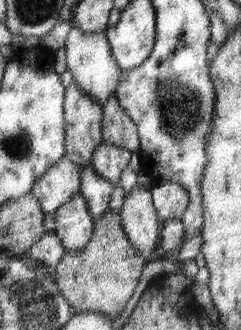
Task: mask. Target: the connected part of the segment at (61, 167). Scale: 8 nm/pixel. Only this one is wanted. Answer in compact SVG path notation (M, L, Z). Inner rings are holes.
M66 156L37 180L32 194L38 197L39 202L42 204L43 212L46 212L46 214L56 214L66 202L69 202L75 195L81 192L82 167Z

